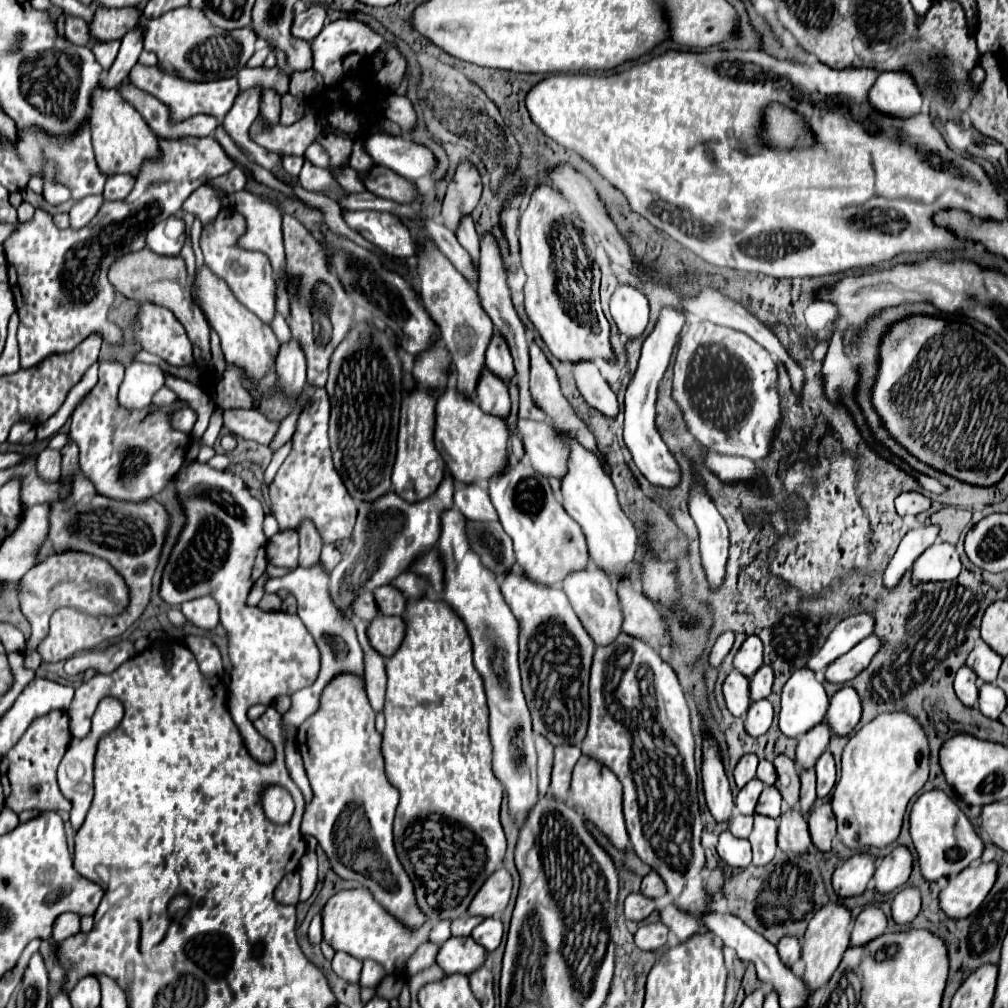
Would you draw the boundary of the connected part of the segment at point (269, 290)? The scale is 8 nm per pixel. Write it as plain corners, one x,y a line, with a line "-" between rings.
221,208
217,218
203,226
201,250
203,250
203,256
205,256
205,264
229,284
229,288
233,290
235,298
243,306
247,306
253,314
257,314
265,324
269,324
273,314
275,314
273,268
269,264
269,258
263,252
243,250
243,248
237,246
237,240
245,234
245,230
247,230
245,216
241,216
233,208

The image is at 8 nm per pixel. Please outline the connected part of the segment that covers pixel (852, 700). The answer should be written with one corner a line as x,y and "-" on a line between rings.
843,686
831,698
831,706
829,706
829,712
825,718
835,734
845,736
857,726
861,712
863,712
863,706
859,702
859,694
855,694
855,688

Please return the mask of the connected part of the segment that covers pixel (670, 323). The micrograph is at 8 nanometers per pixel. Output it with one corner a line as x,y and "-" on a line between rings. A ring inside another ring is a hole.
663,306
653,332
643,342
639,368
625,394
625,432
623,432
625,444
631,452
637,468
641,470
641,474
651,484
661,486
661,488
677,488
681,482
681,468
679,468
677,460
673,460
673,454
669,452
667,444
663,442
663,438
655,426
655,398
657,398
657,386
669,366
671,354
673,354
679,334
685,326
685,320
687,318
681,310
677,310
673,306

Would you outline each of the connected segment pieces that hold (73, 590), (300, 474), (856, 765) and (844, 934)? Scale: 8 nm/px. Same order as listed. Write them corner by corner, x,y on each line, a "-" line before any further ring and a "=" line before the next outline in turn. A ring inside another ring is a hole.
63,552
45,558
39,566
33,566
19,580
21,612
31,624
31,638
27,650
35,650
49,630
51,614
61,606
73,606
87,614
119,614
129,602
129,590
123,578
101,558
83,552
=
317,388
309,406
301,412
297,420
297,428
291,440
291,454
285,458
275,480
271,482
269,498
271,514
279,524
279,532
299,530
303,520
311,520
319,530
323,544
333,544
337,540
345,540
351,536
357,518
357,502
349,496
343,480
335,472
327,438
327,422
329,396
325,388
=
909,712
879,714
873,722
865,724
845,746
841,758
841,778
833,792
833,814
837,818
837,838
851,850
863,852
871,846
885,848
897,840
907,812
909,800
925,786
929,778
931,748
923,726
=
829,902
827,906
823,906
809,922
809,928
805,932
805,942
803,942
803,960
807,964
805,982
811,992
821,988
837,970
841,956
849,946
849,926
851,926
851,910
835,902

